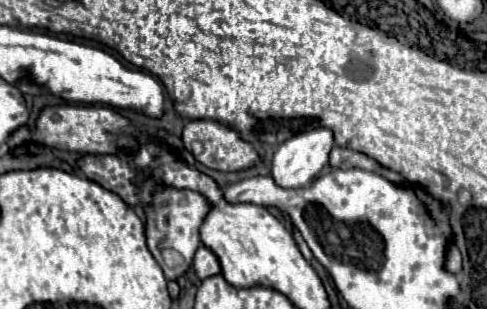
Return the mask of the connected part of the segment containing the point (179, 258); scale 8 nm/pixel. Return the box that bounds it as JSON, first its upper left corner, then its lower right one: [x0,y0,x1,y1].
[146,189,208,281]

